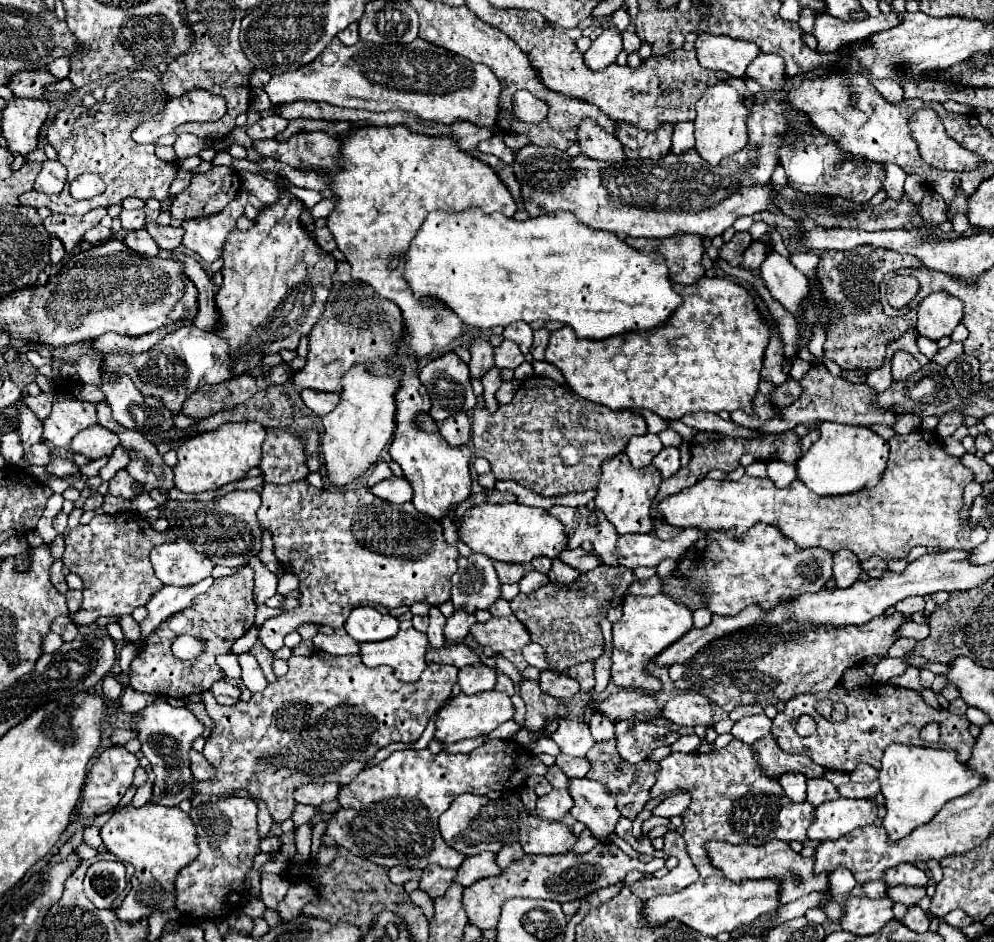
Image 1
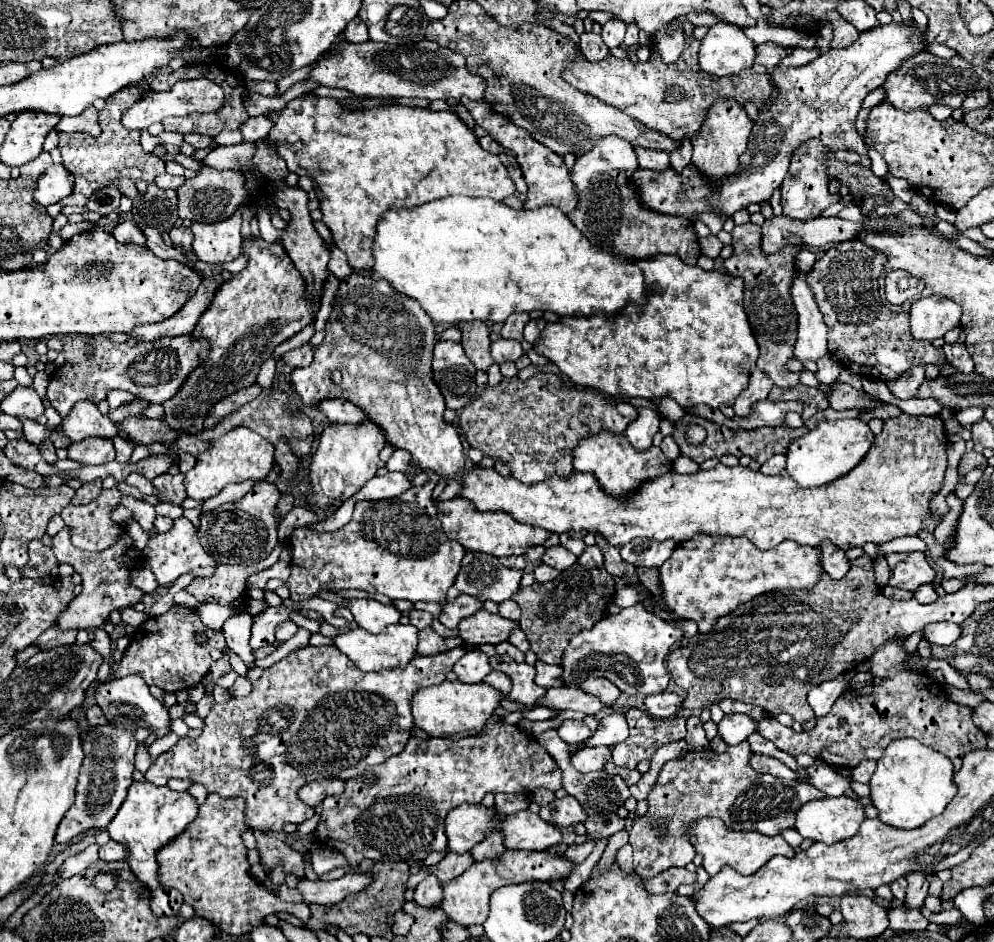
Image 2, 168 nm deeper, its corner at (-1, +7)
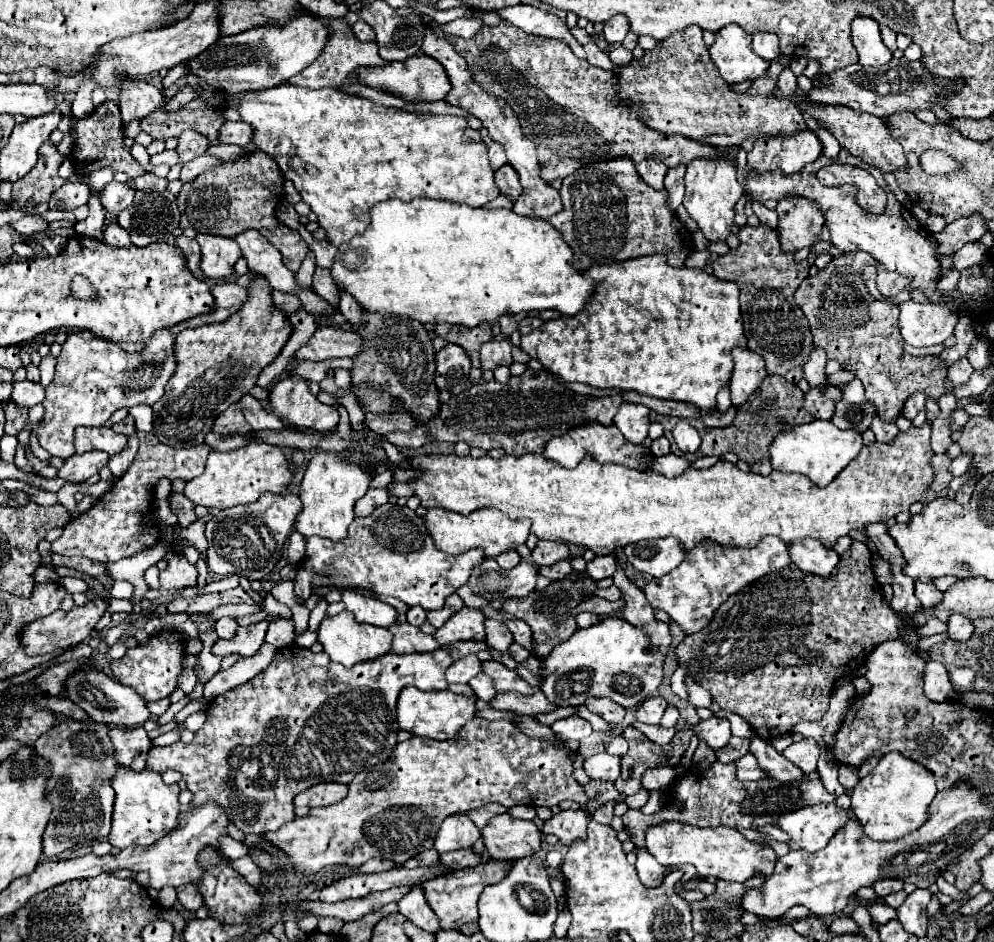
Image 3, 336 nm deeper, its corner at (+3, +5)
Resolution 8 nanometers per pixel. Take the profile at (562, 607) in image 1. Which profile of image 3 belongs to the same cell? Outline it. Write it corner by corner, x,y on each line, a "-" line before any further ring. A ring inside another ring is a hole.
568,575
568,577
562,579
562,581
554,581
548,589
544,589
544,591
534,591
534,593
528,595
526,599
506,599
506,601
502,603
502,609
504,609
506,613
510,613
510,615
514,615
514,617
518,617
518,619
524,619
524,621
532,627
532,631
534,631
534,655
536,655
538,659
544,659
544,657
554,649
554,645
558,645
558,643
570,639
570,635
576,631
576,621
574,621
574,617
568,617
566,621
562,621
562,623
558,623
558,625
554,623
554,617
556,617
556,615
562,615
562,613
568,613
568,611
574,609
582,599
590,597
592,591
596,591
596,583
594,583
590,577
584,579
584,581
572,581
570,577
572,577
572,575

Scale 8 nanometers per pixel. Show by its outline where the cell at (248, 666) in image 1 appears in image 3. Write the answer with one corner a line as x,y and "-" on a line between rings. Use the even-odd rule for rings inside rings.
222,617
216,621
216,631
222,639
232,639
236,635
236,629
238,629
238,623
232,619
232,617

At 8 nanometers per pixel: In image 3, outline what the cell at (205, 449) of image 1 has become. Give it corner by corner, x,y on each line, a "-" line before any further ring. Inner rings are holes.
254,441
242,449
228,453
212,451
208,455
204,473
186,483
184,495
194,505
204,505
208,509
228,509
240,503
254,503
262,493
286,493
288,485
292,483
292,475
294,473
290,469
290,461
286,459
280,447

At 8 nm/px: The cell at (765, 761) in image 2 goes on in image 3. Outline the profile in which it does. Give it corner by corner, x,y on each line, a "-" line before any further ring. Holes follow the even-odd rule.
746,753
744,757
740,757
736,761
736,777
740,781
756,781
756,779
762,779
766,775
762,775
762,771
760,771
758,761
754,759
754,755

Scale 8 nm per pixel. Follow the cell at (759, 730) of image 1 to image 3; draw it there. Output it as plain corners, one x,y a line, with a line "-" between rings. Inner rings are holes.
710,717
706,721
698,721
694,727
692,727
694,735
704,741
708,747
712,747
714,751
722,749
728,739
730,739
730,723
726,719
716,719
716,717

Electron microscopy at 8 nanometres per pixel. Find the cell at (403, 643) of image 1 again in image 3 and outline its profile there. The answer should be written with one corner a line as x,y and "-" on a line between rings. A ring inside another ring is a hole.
342,611
334,617
326,615
316,633
318,633
318,641
322,643
322,649
324,649
324,653
328,653
330,661
342,663
344,667
352,667
366,659
376,659
376,657
388,653
390,643
392,643
392,635
388,629
358,623
350,611

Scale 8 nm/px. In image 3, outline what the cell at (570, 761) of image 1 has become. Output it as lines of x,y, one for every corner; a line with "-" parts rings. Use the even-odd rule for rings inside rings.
596,753
584,761
584,771
590,779
614,783
620,777
620,757
608,753

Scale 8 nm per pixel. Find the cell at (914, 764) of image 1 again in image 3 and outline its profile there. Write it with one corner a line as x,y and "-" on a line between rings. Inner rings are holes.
886,753
876,769
862,777
852,789
852,811
862,831
874,841
890,841
918,829
928,819
928,805
936,797
936,781
926,767
904,759
898,753

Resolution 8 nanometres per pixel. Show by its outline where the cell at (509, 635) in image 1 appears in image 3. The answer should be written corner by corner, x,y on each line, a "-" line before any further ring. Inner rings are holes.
464,607
462,611
454,613
440,629
436,629
432,637
440,645
450,645
464,639
484,639
484,619
486,617
480,611

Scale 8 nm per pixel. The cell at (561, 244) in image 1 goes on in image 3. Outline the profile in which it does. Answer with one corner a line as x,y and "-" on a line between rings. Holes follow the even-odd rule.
416,197
410,203
404,203
400,199
382,201
372,207
370,215
372,215
372,221
370,221
368,229
362,235
352,237
348,243
342,243
338,247
338,253
336,253
332,269
330,269
338,291
350,293
354,297
354,301
370,313
404,315
404,317
410,317
410,319
420,321
424,325
444,321
444,323
474,327
482,321
492,323
494,319
498,319
506,313
522,313
522,311
528,313
528,311
558,309
562,315
578,315
582,311
582,307
586,305
586,299
590,299
590,295
594,291
594,281
572,267
572,251
562,241
562,235
558,235
558,231
554,231
554,227
550,227
550,223
540,217
522,217
510,209
484,209
484,207
474,209
470,205
460,205
460,203
452,203
452,201
434,201
434,199
426,199
426,197

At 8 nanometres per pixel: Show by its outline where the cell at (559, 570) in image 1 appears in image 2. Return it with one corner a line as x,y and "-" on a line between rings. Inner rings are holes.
558,545
558,547
546,549
546,553
544,553
544,557
542,557
542,563
550,565
550,567
554,567
554,569
558,569
558,571
564,571
564,569
568,569
570,565
576,563
576,555
570,553
568,549
564,549
562,545

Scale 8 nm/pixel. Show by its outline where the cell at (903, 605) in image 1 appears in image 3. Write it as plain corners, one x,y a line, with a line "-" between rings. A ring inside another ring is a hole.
916,581
916,597
920,599
924,609
932,609
942,601
942,593
934,587
932,581

